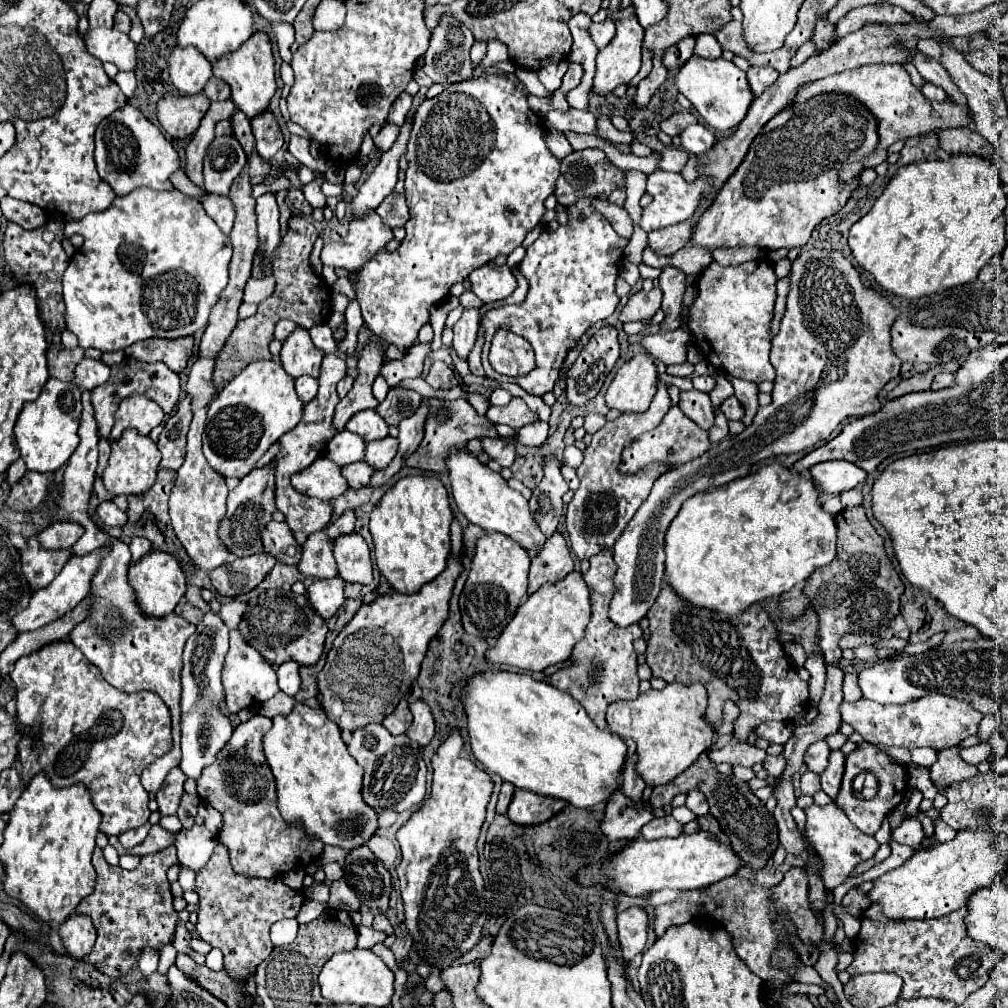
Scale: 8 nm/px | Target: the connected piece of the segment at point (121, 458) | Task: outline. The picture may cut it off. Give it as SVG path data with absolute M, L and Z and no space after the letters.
M127 432L121 440L111 442L111 458L103 472L103 484L111 496L135 496L147 492L155 484L159 462L161 452L149 436L141 436L139 432Z

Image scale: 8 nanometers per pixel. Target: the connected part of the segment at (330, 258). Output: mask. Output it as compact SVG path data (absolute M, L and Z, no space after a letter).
M371 210L363 218L353 218L345 240L325 244L321 260L323 264L333 268L345 268L351 272L361 270L361 266L373 260L377 252L385 250L391 240L393 240L391 228L383 224L381 218Z

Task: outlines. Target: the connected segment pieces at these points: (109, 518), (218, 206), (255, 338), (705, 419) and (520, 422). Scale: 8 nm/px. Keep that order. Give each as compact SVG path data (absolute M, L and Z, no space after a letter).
M111 500L109 502L101 502L97 506L97 514L99 514L99 518L101 518L101 522L105 526L123 526L125 520L127 520L125 512L119 510Z
M209 194L207 200L203 202L203 208L219 224L223 234L231 232L233 220L235 220L235 212L233 212L233 204L231 204L231 200L227 196L213 196L213 194Z
M291 216L289 220L289 232L281 238L275 254L273 254L273 276L275 276L275 292L263 300L259 304L257 314L253 314L247 320L239 320L237 328L233 330L231 338L225 344L225 352L221 352L215 360L215 368L213 368L213 384L217 388L217 392L223 388L223 382L231 380L233 376L237 376L249 362L253 360L271 360L271 352L269 352L269 342L273 340L273 330L275 324L283 318L295 320L297 324L305 326L305 320L315 320L315 326L323 324L331 312L331 288L327 286L327 282L317 276L311 270L309 258L311 258L311 250L313 244L317 240L317 230L315 226L305 218L305 216Z
M699 390L681 392L679 408L683 408L685 416L689 416L703 430L709 430L715 424L715 414L713 414L711 398L705 392L699 392Z
M513 398L507 406L491 406L487 412L487 418L495 424L507 424L515 430L539 420L537 412L527 410L527 406L521 398Z

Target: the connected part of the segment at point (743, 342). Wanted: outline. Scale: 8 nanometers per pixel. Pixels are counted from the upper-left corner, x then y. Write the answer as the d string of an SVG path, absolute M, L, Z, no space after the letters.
M767 258L745 262L739 266L721 266L713 262L699 278L695 300L681 312L681 328L691 334L693 344L703 352L705 360L721 372L727 372L733 378L749 380L761 384L765 380L775 380L775 368L769 362L771 350L771 320L777 300L777 274L775 264Z

